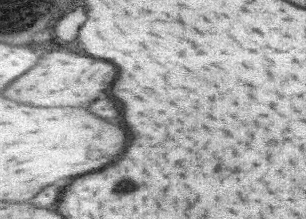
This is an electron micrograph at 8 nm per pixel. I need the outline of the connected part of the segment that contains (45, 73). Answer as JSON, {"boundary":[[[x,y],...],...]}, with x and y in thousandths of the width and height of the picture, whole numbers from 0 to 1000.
{"boundary":[[[170,233],[170,242],[144,251],[131,269],[131,288],[78,361],[98,361],[105,470],[111,461],[131,470],[124,461],[124,434],[131,434],[131,452],[163,470],[163,489],[176,489],[176,479],[209,479],[216,489],[216,470],[229,470],[242,489],[242,479],[314,461],[333,416],[366,397],[379,342],[386,342],[386,315],[353,279],[281,260],[281,251],[261,251],[261,242]]]}

